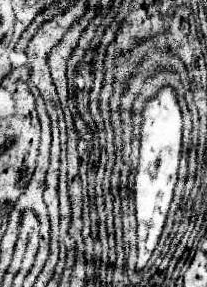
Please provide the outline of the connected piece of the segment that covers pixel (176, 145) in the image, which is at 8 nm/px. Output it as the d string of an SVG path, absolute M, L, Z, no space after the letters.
M170 85L158 89L150 99L146 99L142 109L140 125L140 163L134 173L134 205L136 205L136 241L138 241L138 261L136 271L142 271L160 239L162 227L168 217L174 187L178 181L178 165L182 155L182 109L178 105L176 93Z

